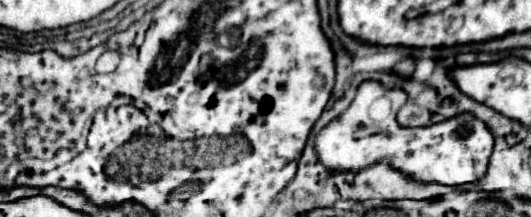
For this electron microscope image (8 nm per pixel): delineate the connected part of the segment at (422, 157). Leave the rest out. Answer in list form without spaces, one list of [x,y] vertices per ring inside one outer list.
[[[373,80],[361,82],[361,168],[377,162],[377,160],[389,160],[389,164],[407,176],[421,180],[421,182],[439,182],[439,184],[467,184],[479,180],[489,163],[494,137],[490,130],[482,129],[478,121],[472,121],[470,117],[456,115],[449,120],[433,124],[429,128],[399,128],[395,114],[399,112],[399,106],[389,106],[389,92],[385,92],[385,86]]]

